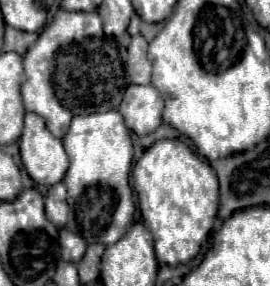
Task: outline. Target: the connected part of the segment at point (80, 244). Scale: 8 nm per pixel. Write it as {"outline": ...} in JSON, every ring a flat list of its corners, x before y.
{"outline":[[68,228,60,230,60,254,66,262,80,262,82,254,86,252,86,242,82,236,70,232]]}

